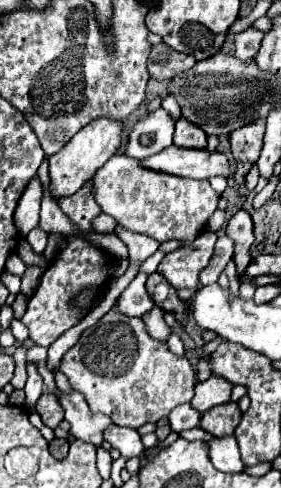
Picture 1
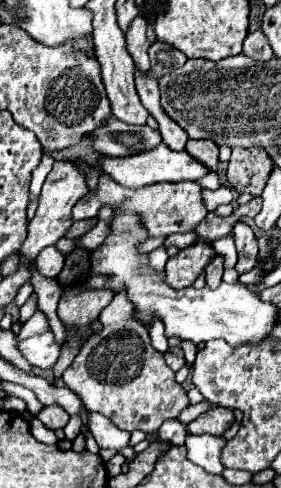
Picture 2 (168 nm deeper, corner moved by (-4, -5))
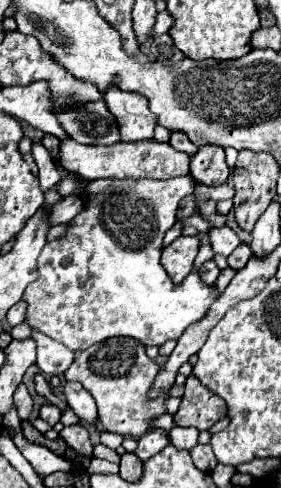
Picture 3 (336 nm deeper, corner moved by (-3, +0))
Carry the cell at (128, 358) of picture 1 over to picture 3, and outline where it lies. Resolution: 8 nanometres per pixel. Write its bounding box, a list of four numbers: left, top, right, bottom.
[65,340,167,438]

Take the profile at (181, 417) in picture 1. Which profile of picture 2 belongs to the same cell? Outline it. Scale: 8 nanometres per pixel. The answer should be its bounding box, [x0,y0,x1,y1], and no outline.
[158,419,188,445]

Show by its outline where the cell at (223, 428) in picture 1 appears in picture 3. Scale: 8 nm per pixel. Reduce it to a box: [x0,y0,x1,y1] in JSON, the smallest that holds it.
[173,374,227,430]

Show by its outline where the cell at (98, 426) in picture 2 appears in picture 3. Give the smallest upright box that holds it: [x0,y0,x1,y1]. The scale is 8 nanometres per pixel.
[63,382,97,426]

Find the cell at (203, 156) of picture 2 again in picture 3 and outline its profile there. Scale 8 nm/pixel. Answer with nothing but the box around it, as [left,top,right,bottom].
[191,146,229,186]

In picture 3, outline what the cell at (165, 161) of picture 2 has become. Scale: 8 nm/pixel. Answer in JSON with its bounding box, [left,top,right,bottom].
[53,138,189,180]

